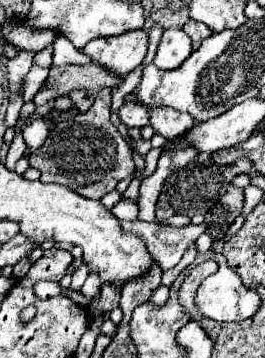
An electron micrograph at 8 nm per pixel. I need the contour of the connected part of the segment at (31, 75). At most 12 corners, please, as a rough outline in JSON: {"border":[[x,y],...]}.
{"border":[[32,66],[24,78],[24,102],[33,101],[40,90],[46,68]]}

